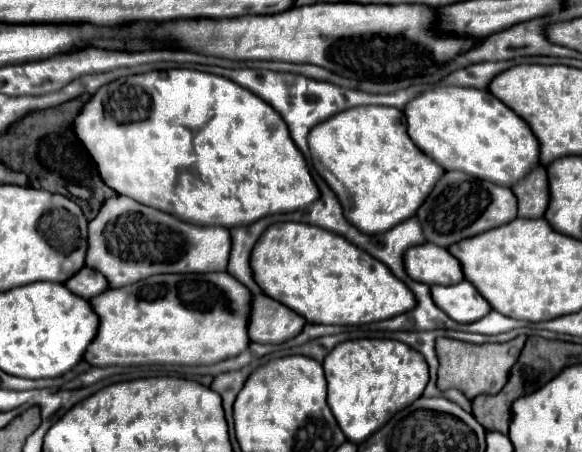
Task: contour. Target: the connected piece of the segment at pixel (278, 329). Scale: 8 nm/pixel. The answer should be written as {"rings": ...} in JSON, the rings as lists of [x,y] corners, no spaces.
{"rings":[[[263,294],[253,298],[253,312],[249,320],[249,338],[253,342],[281,344],[295,338],[305,324],[307,320],[285,304]]]}

